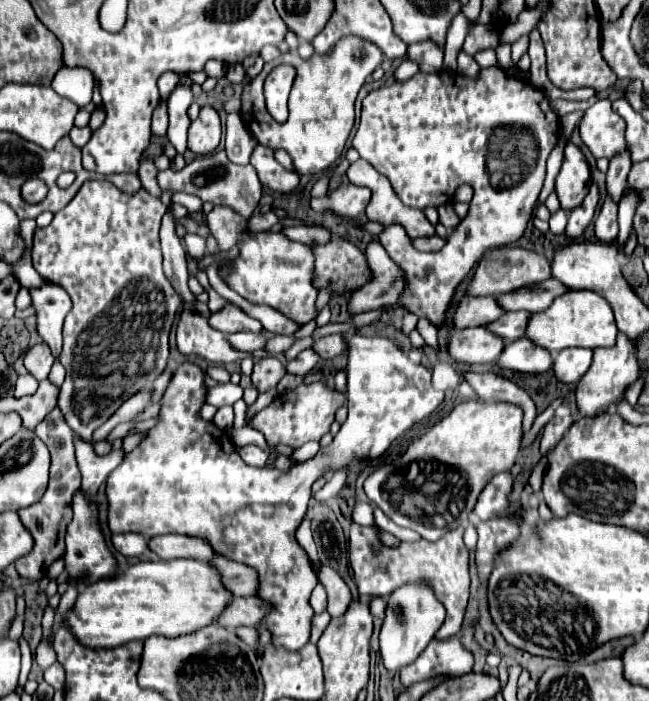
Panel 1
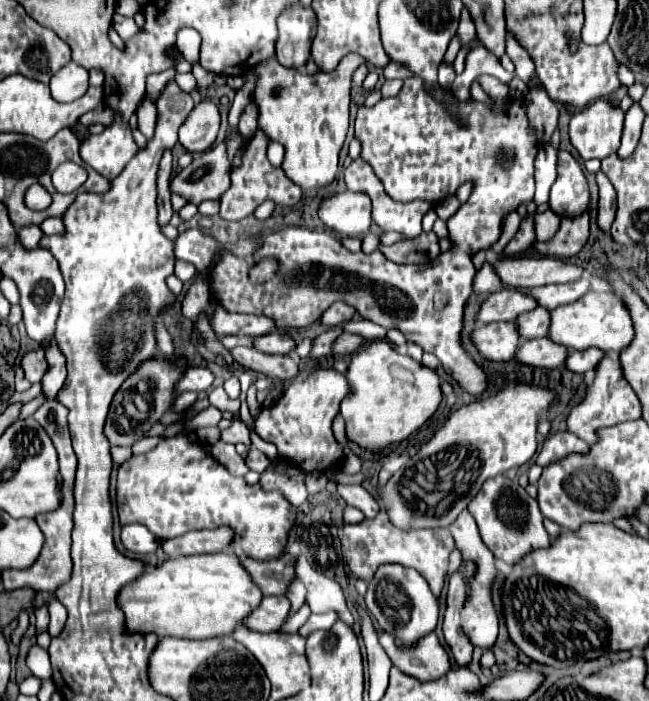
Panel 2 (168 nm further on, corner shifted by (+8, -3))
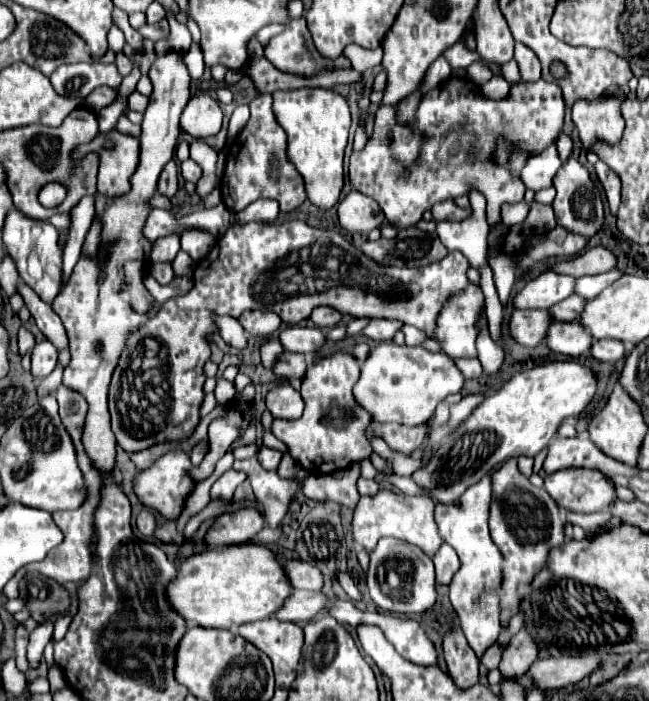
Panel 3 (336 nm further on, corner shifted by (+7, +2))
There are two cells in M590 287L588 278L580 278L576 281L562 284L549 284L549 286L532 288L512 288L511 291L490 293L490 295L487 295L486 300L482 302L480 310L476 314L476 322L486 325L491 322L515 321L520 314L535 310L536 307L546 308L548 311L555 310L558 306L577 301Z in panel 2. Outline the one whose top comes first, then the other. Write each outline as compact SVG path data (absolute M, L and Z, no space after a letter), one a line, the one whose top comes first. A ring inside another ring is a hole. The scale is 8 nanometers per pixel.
M580 278L576 281L562 284L514 289L515 291L521 291L521 294L529 295L529 298L534 299L537 303L537 307L546 308L546 310L551 311L555 310L558 306L577 301L590 287L588 278Z
M514 288L511 291L490 293L476 314L476 322L486 325L491 322L515 321L520 314L535 310L536 307L534 299Z

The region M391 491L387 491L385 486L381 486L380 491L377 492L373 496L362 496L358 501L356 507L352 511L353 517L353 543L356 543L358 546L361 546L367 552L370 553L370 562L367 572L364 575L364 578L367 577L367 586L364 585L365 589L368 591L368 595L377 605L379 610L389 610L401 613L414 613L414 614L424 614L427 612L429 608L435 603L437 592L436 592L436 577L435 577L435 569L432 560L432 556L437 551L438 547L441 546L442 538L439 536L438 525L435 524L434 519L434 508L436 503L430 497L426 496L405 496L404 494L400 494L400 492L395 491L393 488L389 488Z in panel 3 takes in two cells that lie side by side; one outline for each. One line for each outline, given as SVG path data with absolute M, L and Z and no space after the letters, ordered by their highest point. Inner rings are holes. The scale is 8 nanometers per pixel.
M381 486L380 491L375 495L360 498L352 511L352 515L355 514L355 517L353 517L353 539L351 541L370 553L374 551L379 539L393 537L396 540L406 541L407 544L419 546L427 556L434 556L438 547L444 543L439 536L438 525L435 524L434 508L436 503L434 503L434 500L426 496L405 496L393 488L389 489L391 491L387 491L385 486Z
M393 537L379 539L364 578L367 577L368 595L379 610L424 614L435 603L436 577L432 556L427 556L419 546Z

